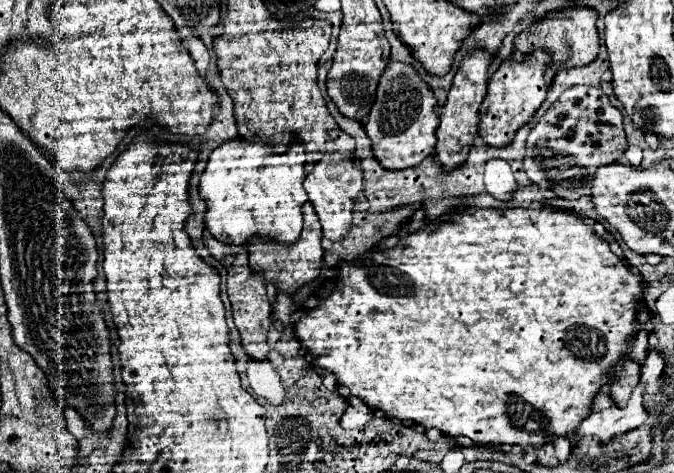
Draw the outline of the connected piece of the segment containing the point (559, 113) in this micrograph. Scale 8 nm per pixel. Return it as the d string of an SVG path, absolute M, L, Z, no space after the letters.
M576 86L562 92L558 102L542 116L526 142L524 170L540 188L554 190L560 198L578 200L590 196L592 184L586 182L604 164L616 164L626 152L622 114L610 104L600 88Z

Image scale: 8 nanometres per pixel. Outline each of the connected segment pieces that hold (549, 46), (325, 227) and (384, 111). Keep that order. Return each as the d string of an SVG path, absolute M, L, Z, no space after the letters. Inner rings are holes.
M572 6L572 8L560 10L560 12L548 14L544 20L530 26L528 32L516 36L514 44L516 44L516 50L524 56L528 56L536 50L546 52L552 60L550 66L564 66L564 64L572 64L570 68L584 66L584 64L590 64L592 60L596 60L596 56L598 56L600 42L598 42L596 20L598 20L598 16L594 10L584 8L584 6Z
M326 154L322 162L314 166L314 172L306 176L304 190L308 192L308 198L320 218L324 238L332 242L340 242L348 236L352 228L352 204L356 196L362 192L364 180L360 172L358 160L338 160L338 154Z
M390 62L380 78L376 100L368 116L366 134L372 142L372 154L386 170L404 170L420 164L426 156L434 154L436 146L436 98L432 90L422 82L416 70L402 62Z

